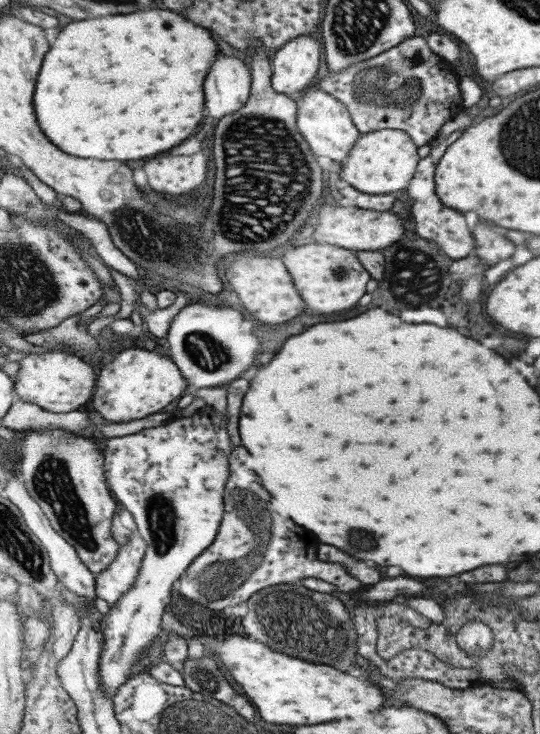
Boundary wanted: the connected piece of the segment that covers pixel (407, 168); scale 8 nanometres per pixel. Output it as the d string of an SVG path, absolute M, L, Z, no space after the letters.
M387 128L362 133L353 150L342 163L340 178L365 194L393 194L406 190L415 178L421 162L419 147L413 137L404 130Z

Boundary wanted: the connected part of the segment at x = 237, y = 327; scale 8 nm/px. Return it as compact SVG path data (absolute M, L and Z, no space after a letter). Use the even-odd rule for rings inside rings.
M193 303L185 306L177 314L178 318L173 320L164 340L173 360L189 379L189 388L185 394L193 393L199 388L226 387L233 380L245 376L251 368L259 366L261 340L253 334L253 330L243 330L245 319L250 318L245 318L241 307L239 310Z

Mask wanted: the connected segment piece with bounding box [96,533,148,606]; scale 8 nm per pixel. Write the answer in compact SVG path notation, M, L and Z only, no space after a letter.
M139 533L132 535L129 545L121 545L120 556L105 572L97 575L97 596L109 606L117 606L117 602L136 586L147 550L147 542Z

